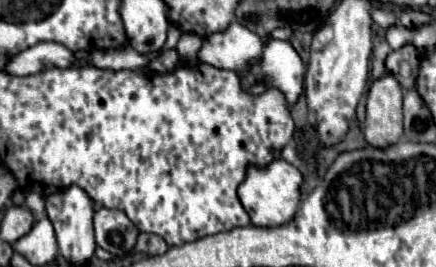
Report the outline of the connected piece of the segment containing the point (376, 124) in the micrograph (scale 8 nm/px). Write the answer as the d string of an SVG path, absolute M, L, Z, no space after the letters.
M385 72L385 76L373 82L367 96L367 120L365 142L373 148L389 148L401 140L403 134L403 88Z

